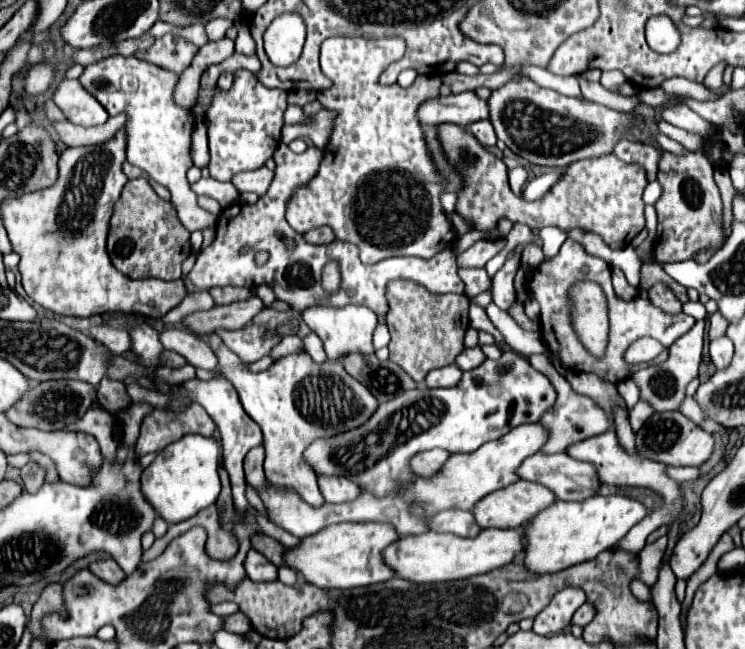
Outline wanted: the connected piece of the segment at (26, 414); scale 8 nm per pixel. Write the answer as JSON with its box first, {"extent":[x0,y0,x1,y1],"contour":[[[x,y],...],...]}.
{"extent":[4,381,96,431],"contour":[[[44,381],[40,385],[34,385],[28,389],[20,401],[10,407],[4,415],[18,427],[34,427],[40,431],[56,431],[62,429],[66,423],[74,423],[88,407],[96,401],[96,389],[90,383],[84,381]]]}

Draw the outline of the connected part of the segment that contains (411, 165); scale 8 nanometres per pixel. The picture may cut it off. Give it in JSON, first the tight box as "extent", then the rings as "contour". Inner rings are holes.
{"extent":[286,37,456,263],"contour":[[[328,37],[324,43],[322,43],[322,53],[320,53],[320,67],[324,71],[324,75],[328,79],[332,79],[332,87],[326,89],[326,91],[320,91],[318,93],[318,101],[324,105],[324,109],[332,109],[332,111],[338,111],[338,117],[334,121],[334,131],[332,131],[332,137],[330,137],[330,143],[328,147],[324,149],[324,159],[322,159],[322,165],[320,165],[320,171],[316,173],[316,177],[312,181],[308,181],[306,185],[300,185],[294,189],[292,197],[288,199],[288,207],[286,207],[286,221],[290,223],[290,227],[298,233],[306,233],[308,229],[314,229],[314,227],[322,227],[322,225],[328,225],[334,229],[336,233],[336,239],[340,241],[350,241],[354,245],[358,245],[360,249],[360,261],[362,263],[378,263],[380,259],[386,259],[386,257],[398,257],[398,255],[412,255],[412,257],[422,257],[422,259],[430,259],[434,257],[436,253],[440,253],[442,249],[452,249],[454,247],[454,241],[456,241],[456,233],[452,231],[446,215],[444,215],[444,209],[440,205],[440,193],[444,191],[444,179],[438,175],[434,163],[430,161],[428,157],[428,151],[426,151],[426,145],[424,145],[424,137],[422,137],[422,127],[416,119],[416,111],[420,107],[420,103],[424,99],[430,99],[430,97],[436,97],[438,95],[438,87],[442,85],[440,78],[432,75],[418,75],[414,85],[412,87],[400,87],[400,85],[380,85],[378,83],[378,77],[380,73],[396,59],[400,59],[406,51],[406,43],[400,39],[400,37],[386,37],[386,39],[364,39],[364,37]]]}

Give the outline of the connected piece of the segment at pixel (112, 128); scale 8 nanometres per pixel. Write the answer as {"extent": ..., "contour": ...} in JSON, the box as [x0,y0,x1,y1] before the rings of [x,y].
{"extent":[52,115,126,147],"contour":[[[114,115],[110,117],[104,125],[98,127],[78,127],[70,121],[52,121],[58,139],[66,145],[66,147],[78,147],[78,145],[96,145],[96,143],[106,143],[108,139],[112,139],[112,135],[126,123],[126,115]]]}

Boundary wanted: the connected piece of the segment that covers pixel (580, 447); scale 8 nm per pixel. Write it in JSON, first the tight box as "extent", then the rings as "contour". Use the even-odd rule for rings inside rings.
{"extent":[566,429,682,553],"contour":[[[614,429],[610,431],[604,431],[600,435],[594,435],[594,437],[588,437],[580,443],[574,443],[566,449],[566,453],[578,461],[584,461],[584,463],[592,463],[596,467],[596,473],[598,473],[598,479],[606,485],[634,485],[634,487],[648,487],[648,489],[654,489],[656,493],[660,493],[664,497],[664,507],[656,509],[654,513],[646,515],[644,521],[640,521],[638,525],[634,525],[626,535],[624,539],[620,539],[618,547],[622,551],[630,551],[630,553],[640,553],[644,543],[646,543],[646,537],[658,529],[660,525],[670,525],[672,521],[678,519],[680,511],[682,511],[682,495],[680,495],[680,489],[678,489],[678,483],[668,479],[664,469],[666,465],[662,463],[656,463],[656,461],[650,461],[650,459],[642,459],[640,455],[628,455],[620,443],[618,443],[618,437],[614,433]]]}

